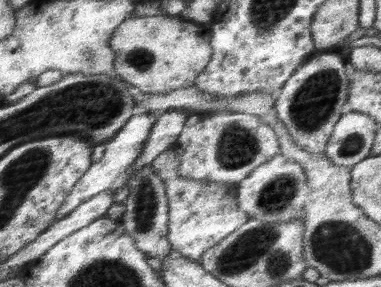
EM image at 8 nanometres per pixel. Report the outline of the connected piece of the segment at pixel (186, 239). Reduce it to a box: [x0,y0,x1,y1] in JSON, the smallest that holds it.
[153,149,249,261]

